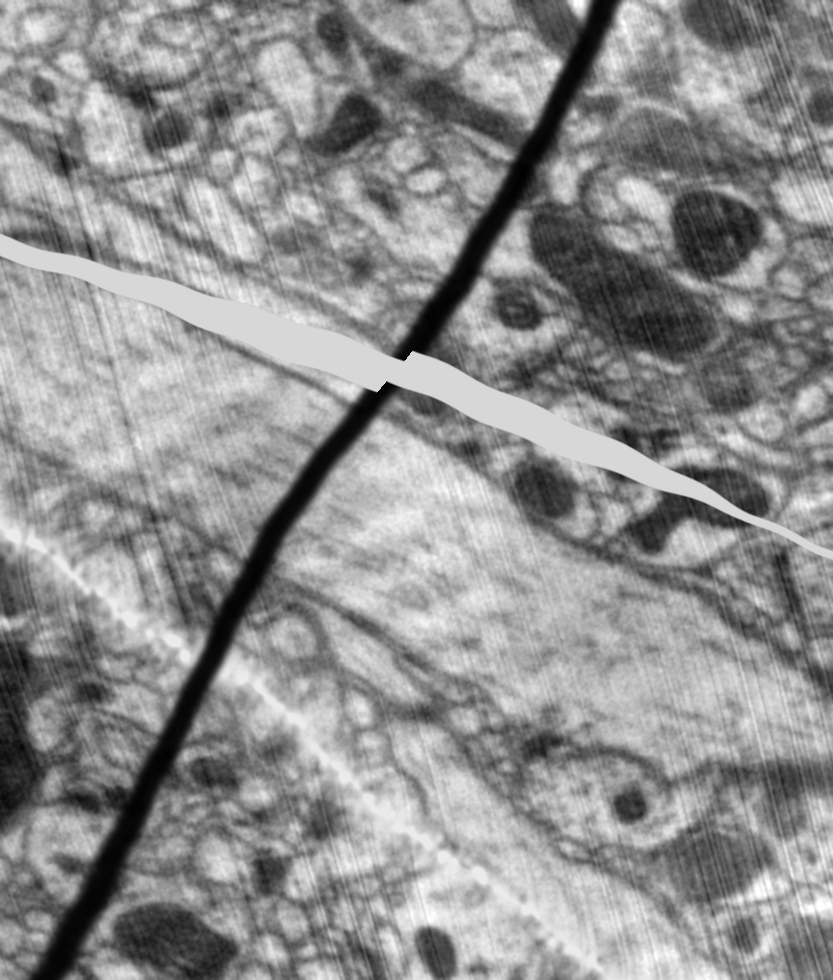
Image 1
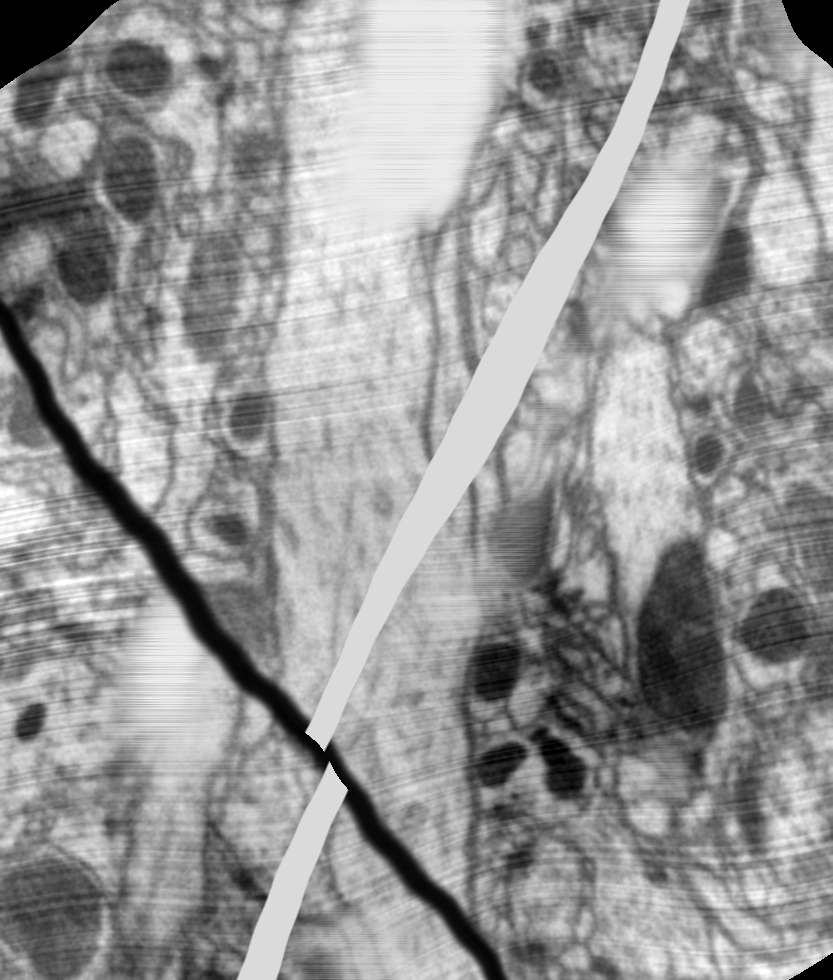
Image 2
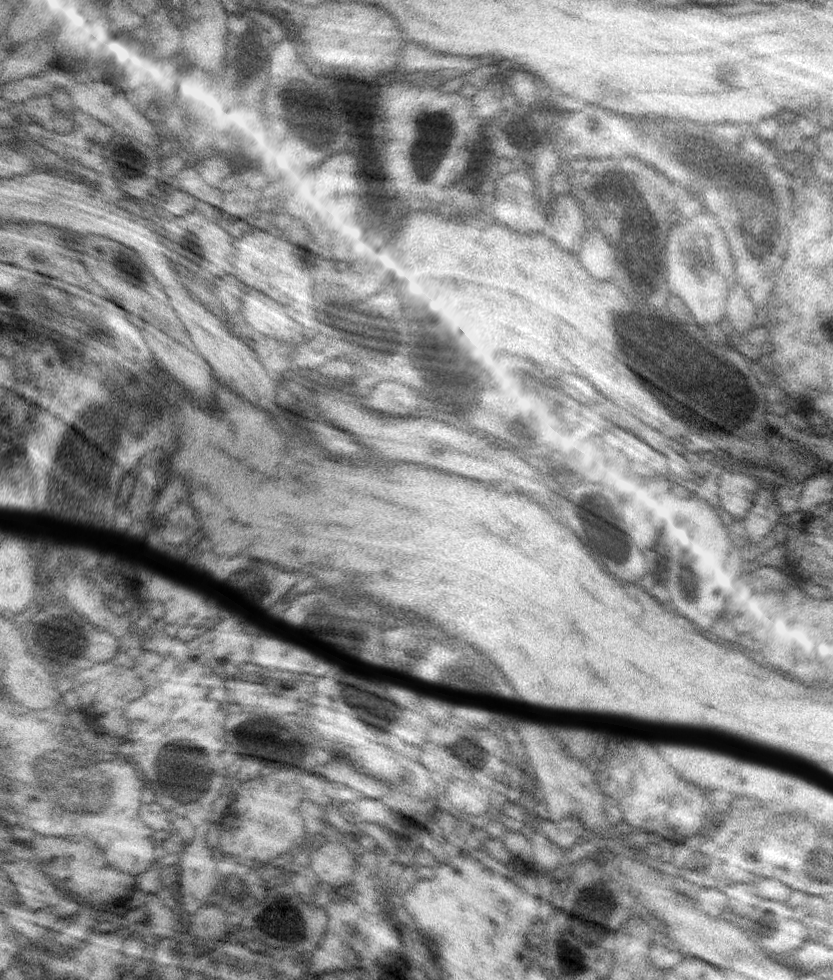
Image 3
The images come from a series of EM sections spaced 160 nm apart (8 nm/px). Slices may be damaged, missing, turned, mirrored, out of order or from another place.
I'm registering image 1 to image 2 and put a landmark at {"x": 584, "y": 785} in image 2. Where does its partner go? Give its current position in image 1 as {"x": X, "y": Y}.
{"x": 742, "y": 473}

